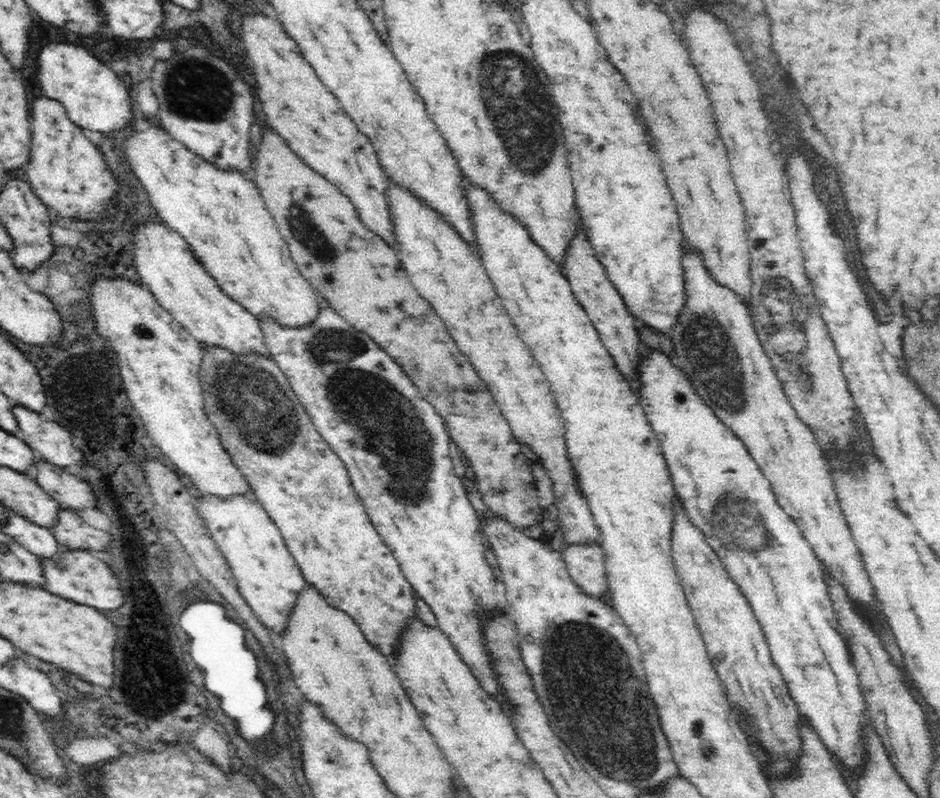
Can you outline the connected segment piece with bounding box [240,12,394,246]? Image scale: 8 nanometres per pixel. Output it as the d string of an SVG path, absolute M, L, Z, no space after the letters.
M244 12L240 18L244 52L252 62L259 110L268 124L292 145L293 151L314 170L350 197L365 225L394 246L391 218L386 206L386 176L374 146L340 108L338 98L318 80L312 66L302 58L298 44L284 32L276 18L262 12Z

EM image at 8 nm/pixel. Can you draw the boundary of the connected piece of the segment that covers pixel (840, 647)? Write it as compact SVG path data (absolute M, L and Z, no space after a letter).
M642 342L633 375L640 404L645 409L667 460L676 495L684 500L693 523L705 532L706 540L751 602L755 615L761 621L774 662L782 671L788 692L797 704L797 712L809 716L833 754L842 760L849 773L854 772L858 764L855 737L858 736L858 722L866 704L842 627L838 624L826 585L822 582L824 564L819 562L801 528L778 502L773 485L761 471L744 441L732 433L717 413L702 400L693 381L677 362L677 358L665 352L660 344Z

